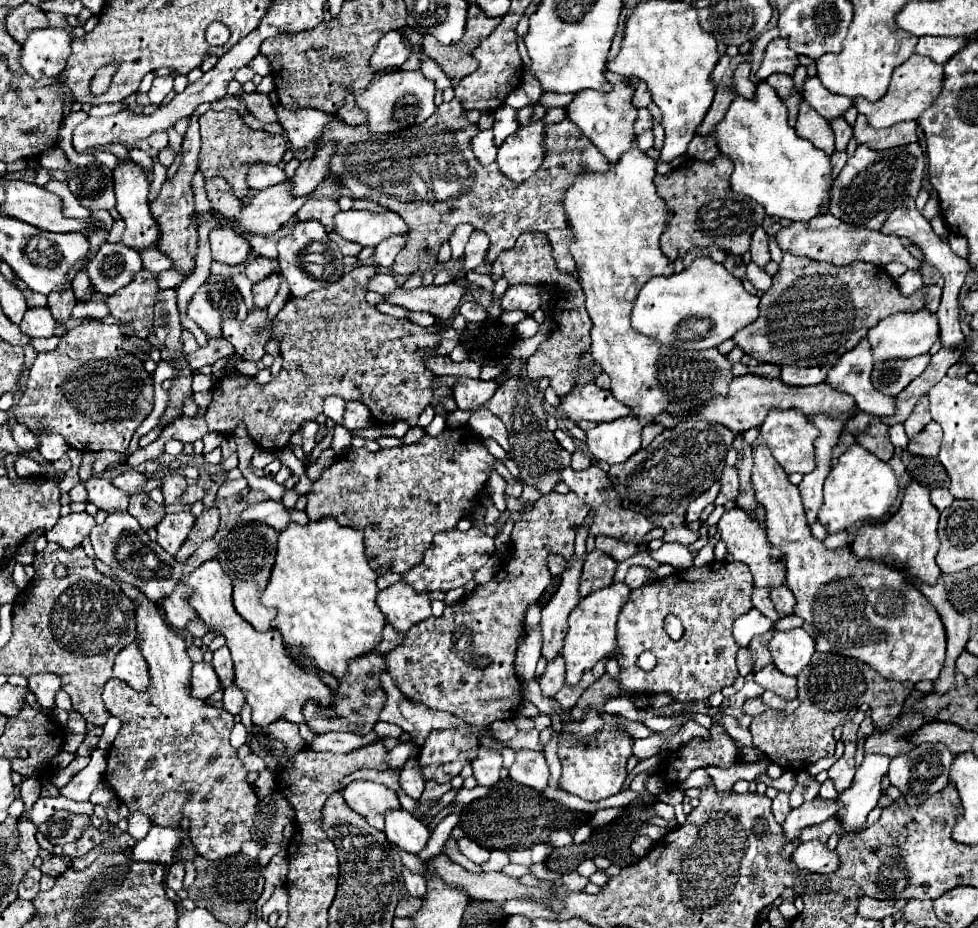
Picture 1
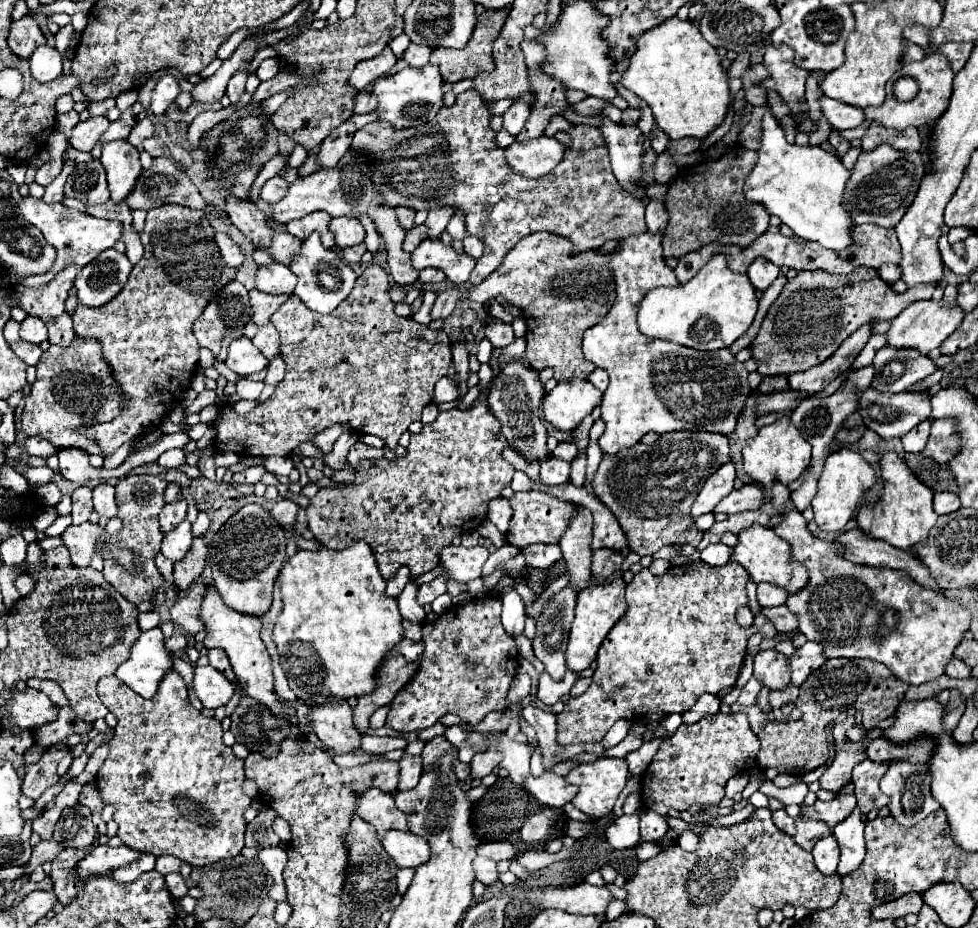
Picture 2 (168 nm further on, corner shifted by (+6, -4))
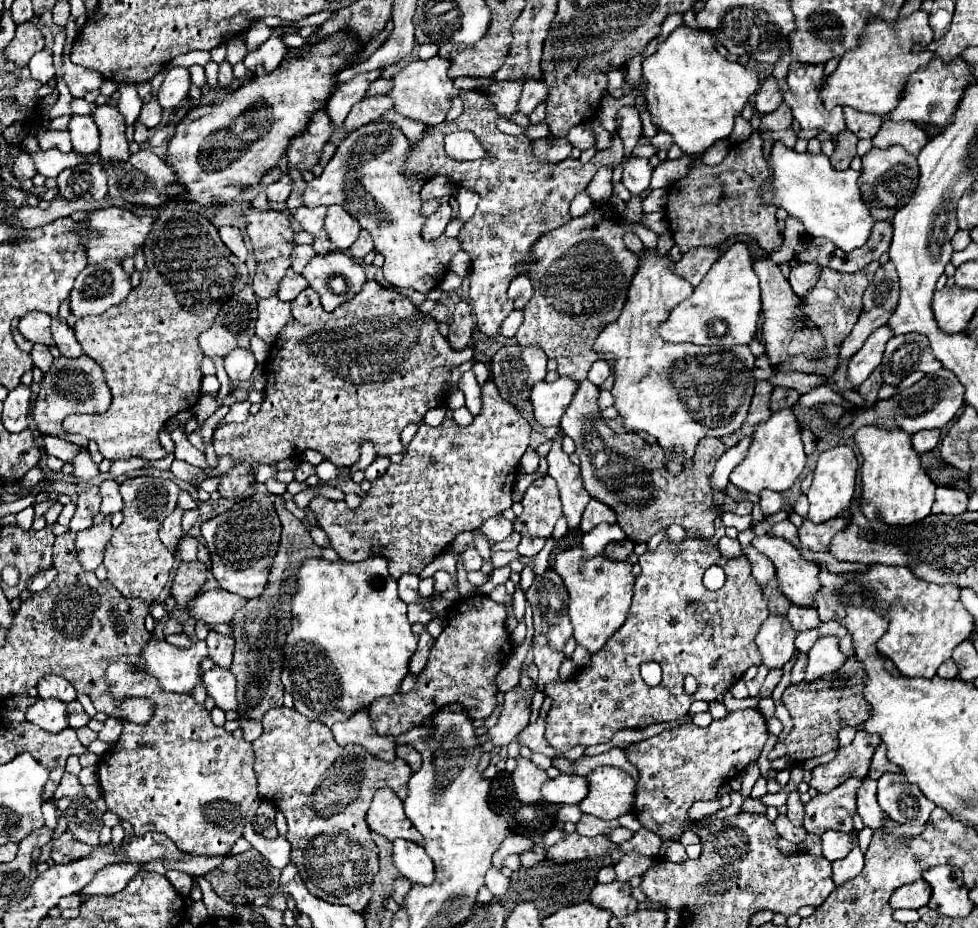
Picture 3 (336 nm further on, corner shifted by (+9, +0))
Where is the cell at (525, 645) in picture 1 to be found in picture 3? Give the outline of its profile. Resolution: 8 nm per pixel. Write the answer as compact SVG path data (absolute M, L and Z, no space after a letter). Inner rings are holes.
M617 523L615 525L599 525L591 533L583 535L583 541L581 541L583 559L587 561L591 557L601 555L601 551L605 549L605 545L609 541L621 541L621 539L625 539L625 533L621 531L621 527Z

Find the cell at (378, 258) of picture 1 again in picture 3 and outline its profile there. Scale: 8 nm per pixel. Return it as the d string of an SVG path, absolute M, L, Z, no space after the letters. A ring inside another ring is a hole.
M447 199L441 201L439 209L427 217L425 225L423 225L423 233L421 237L427 241L427 239L437 239L443 235L445 231L445 225L451 221L451 205L447 203Z

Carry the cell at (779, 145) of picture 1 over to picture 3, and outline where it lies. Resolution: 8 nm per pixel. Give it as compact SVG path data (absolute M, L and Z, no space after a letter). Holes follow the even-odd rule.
M781 141L773 143L767 163L771 179L763 181L759 187L763 201L785 209L789 217L795 217L805 225L809 235L825 237L843 251L853 251L865 245L875 219L869 215L869 209L859 195L859 171L837 171L831 167L827 155L811 155L807 151L797 153L795 149L787 149Z

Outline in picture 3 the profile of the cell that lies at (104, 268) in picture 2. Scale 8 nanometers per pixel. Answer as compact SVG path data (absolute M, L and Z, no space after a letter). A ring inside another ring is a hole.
M119 261L87 265L71 289L71 313L75 317L101 315L131 291L131 279Z

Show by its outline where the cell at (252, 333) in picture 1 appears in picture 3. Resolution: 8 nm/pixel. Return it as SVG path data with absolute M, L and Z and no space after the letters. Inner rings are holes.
M233 349L225 357L225 371L231 381L249 379L251 373L255 371L255 367L257 367L257 361L249 349Z

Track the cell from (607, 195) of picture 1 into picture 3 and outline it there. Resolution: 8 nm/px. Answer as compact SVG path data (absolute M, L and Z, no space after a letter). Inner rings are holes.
M643 249L639 253L639 267L635 277L631 279L627 301L623 305L621 315L609 323L595 339L593 349L597 355L613 355L611 371L615 375L615 383L611 395L615 397L613 407L619 411L619 419L623 419L623 427L635 433L647 433L659 441L659 445L669 453L671 447L679 451L673 463L667 463L671 473L679 473L683 469L683 461L691 459L695 453L695 445L703 437L725 437L741 429L747 409L753 397L755 377L751 355L747 345L735 345L731 349L723 347L699 347L693 343L667 343L663 341L655 327L661 319L667 317L669 309L687 299L693 293L693 285L679 275L675 275L671 267L671 259L667 255L659 255L657 249Z

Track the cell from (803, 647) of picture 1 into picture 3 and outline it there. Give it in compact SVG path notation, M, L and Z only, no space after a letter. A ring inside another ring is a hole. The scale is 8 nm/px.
M821 637L815 641L815 645L807 653L809 663L805 671L805 681L815 681L825 673L837 671L845 663L845 655L839 651L839 639L837 637Z

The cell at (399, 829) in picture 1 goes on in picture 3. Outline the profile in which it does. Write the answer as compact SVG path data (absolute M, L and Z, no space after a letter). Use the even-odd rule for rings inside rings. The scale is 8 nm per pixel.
M393 841L393 865L411 883L429 885L435 879L431 857L421 845L415 845L413 841Z

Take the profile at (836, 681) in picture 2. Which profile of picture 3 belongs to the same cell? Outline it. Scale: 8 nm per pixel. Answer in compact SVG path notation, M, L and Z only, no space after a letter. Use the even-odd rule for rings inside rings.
M849 657L837 673L831 673L831 677L819 677L811 683L801 681L801 685L797 687L789 685L787 691L783 693L783 703L793 719L793 729L783 741L775 743L775 747L769 753L769 761L789 755L789 759L799 765L805 759L819 757L835 749L839 745L837 731L843 725L855 727L867 721L867 717L871 717L871 707L863 697L865 683L867 683L867 673L863 669L863 663L857 657Z

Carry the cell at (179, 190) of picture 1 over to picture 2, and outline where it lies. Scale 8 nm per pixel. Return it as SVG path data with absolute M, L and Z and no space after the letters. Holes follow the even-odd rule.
M180 205L150 209L140 239L144 257L132 269L122 293L102 309L78 305L72 315L76 337L98 339L102 343L102 357L124 393L124 409L116 419L92 427L78 427L78 433L100 445L104 457L114 455L124 443L134 445L142 433L158 427L168 411L184 399L182 395L196 371L200 353L200 345L192 333L194 319L202 315L216 291L236 279L236 269L222 261L214 241L214 229L204 211L192 211Z

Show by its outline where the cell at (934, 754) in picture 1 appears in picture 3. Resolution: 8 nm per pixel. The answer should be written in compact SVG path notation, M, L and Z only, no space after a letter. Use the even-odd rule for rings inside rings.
M885 773L879 779L877 797L881 809L897 823L925 825L935 809L935 803L923 797L919 785L907 783L901 773Z

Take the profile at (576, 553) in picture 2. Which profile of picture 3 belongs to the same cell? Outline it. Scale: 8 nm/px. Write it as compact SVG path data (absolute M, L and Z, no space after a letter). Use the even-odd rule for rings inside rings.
M559 435L547 455L547 461L549 461L547 475L551 475L557 481L561 503L563 503L563 517L567 519L567 527L569 527L569 531L577 531L579 523L581 523L581 515L583 515L587 503L591 501L591 497L583 487L579 467L569 461L567 453L563 453Z

